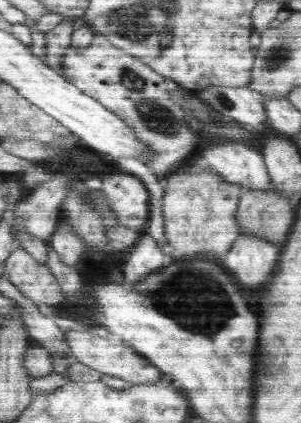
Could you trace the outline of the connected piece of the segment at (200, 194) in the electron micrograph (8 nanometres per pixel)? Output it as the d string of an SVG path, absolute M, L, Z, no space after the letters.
M185 166L171 172L164 187L163 228L167 242L175 249L171 255L173 260L205 257L218 262L226 256L240 234L237 209L247 188L227 184L221 176L197 166Z

